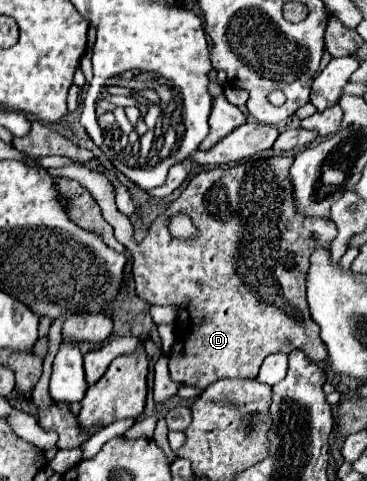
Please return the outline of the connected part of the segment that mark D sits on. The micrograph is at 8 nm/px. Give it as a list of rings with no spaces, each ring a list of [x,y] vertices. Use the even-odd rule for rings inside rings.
[[[284,154],[248,160],[234,168],[214,168],[200,172],[196,178],[192,178],[180,198],[168,206],[166,214],[152,222],[148,236],[141,242],[134,241],[133,225],[126,215],[118,211],[115,192],[104,174],[92,172],[78,164],[48,170],[52,176],[74,178],[90,190],[102,210],[103,218],[113,227],[115,238],[130,250],[134,258],[132,274],[136,282],[136,294],[150,304],[170,304],[178,308],[180,318],[176,320],[176,344],[170,354],[170,378],[174,382],[202,390],[220,378],[256,378],[256,372],[266,356],[276,352],[290,354],[294,348],[308,354],[308,358],[314,362],[326,360],[326,348],[306,304],[306,276],[312,252],[316,248],[330,248],[338,228],[334,222],[296,214],[292,204],[292,186],[288,180],[292,160],[292,156]],[[176,212],[190,214],[194,224],[200,228],[200,236],[196,240],[182,242],[170,236],[166,220]]]

